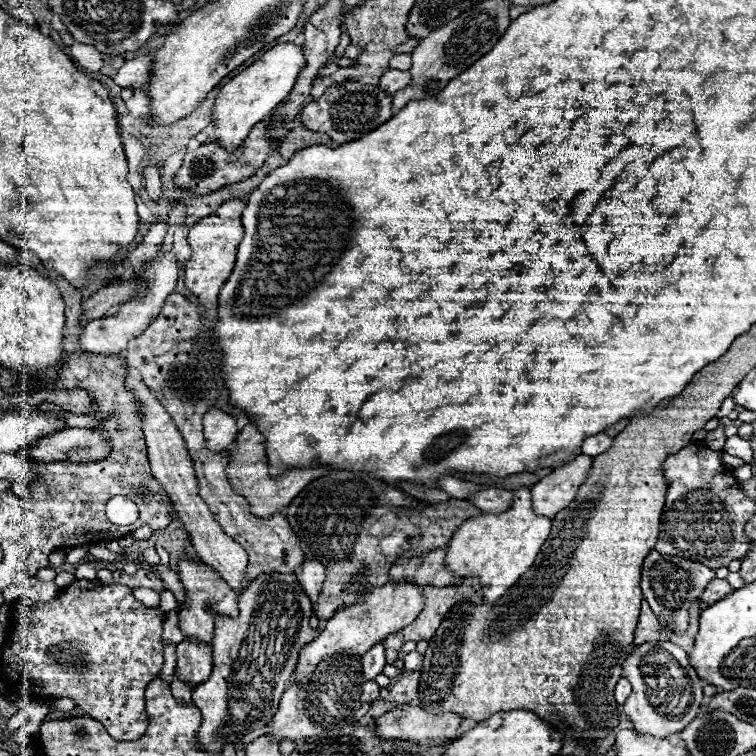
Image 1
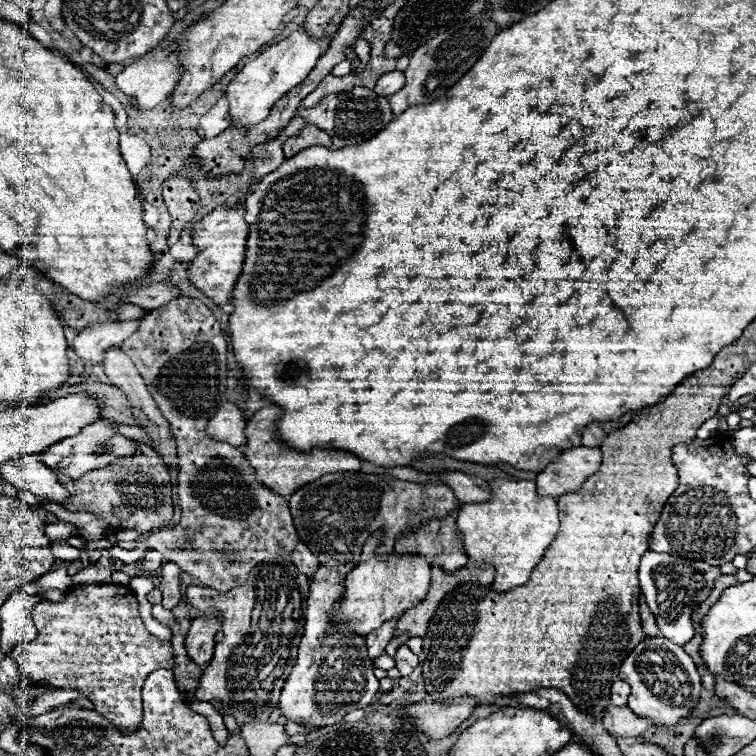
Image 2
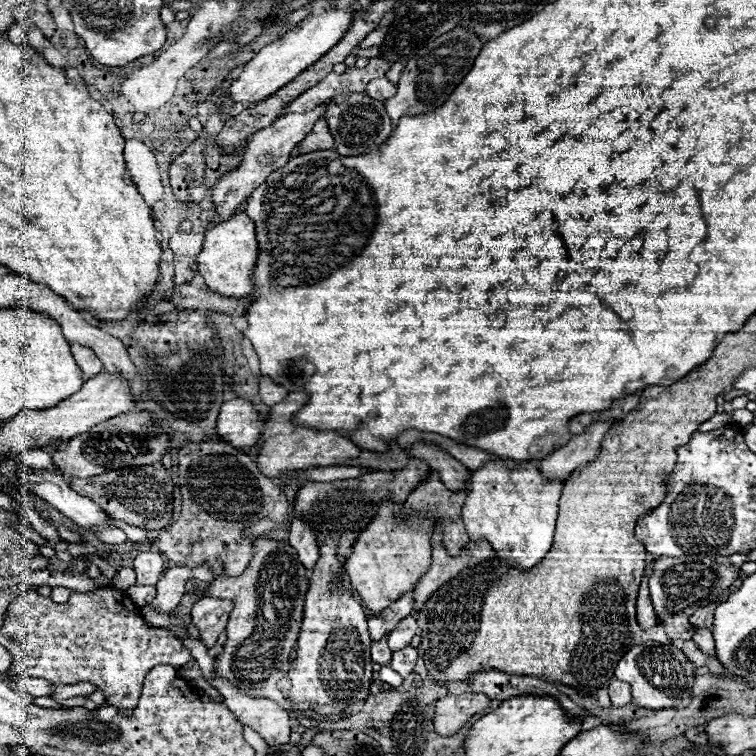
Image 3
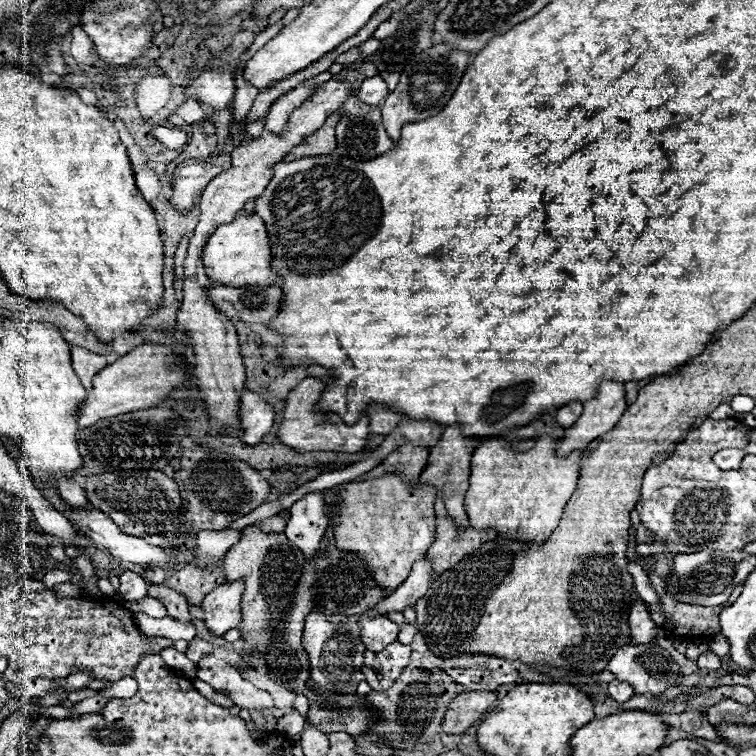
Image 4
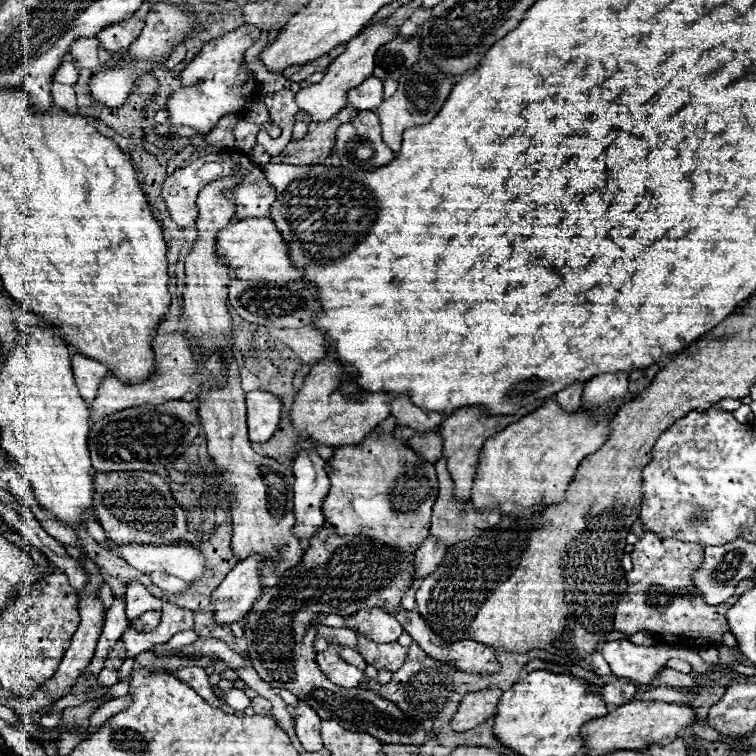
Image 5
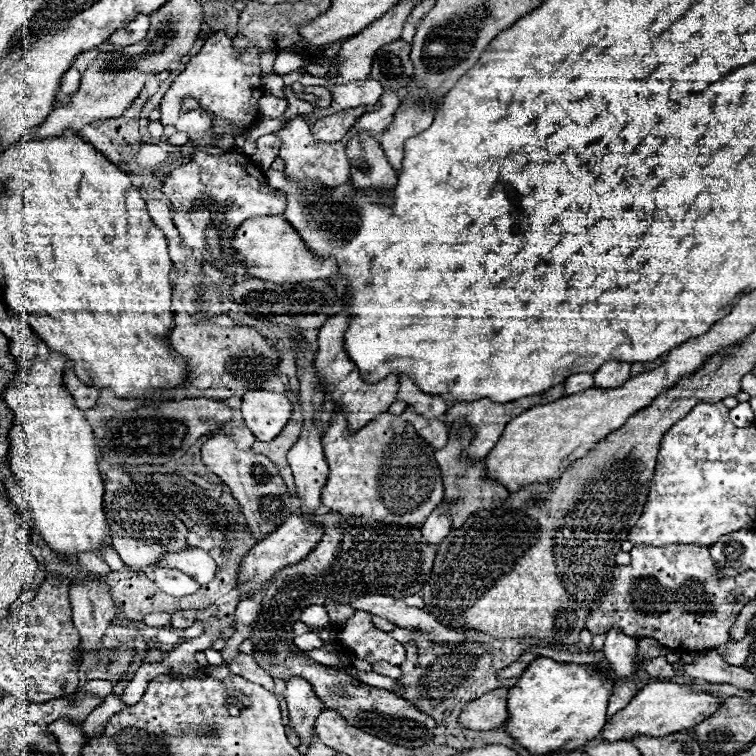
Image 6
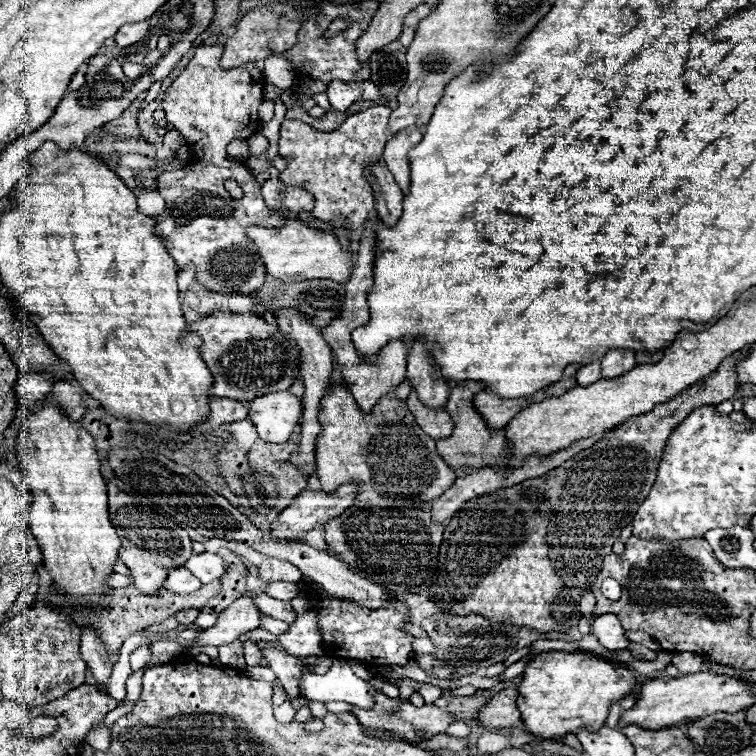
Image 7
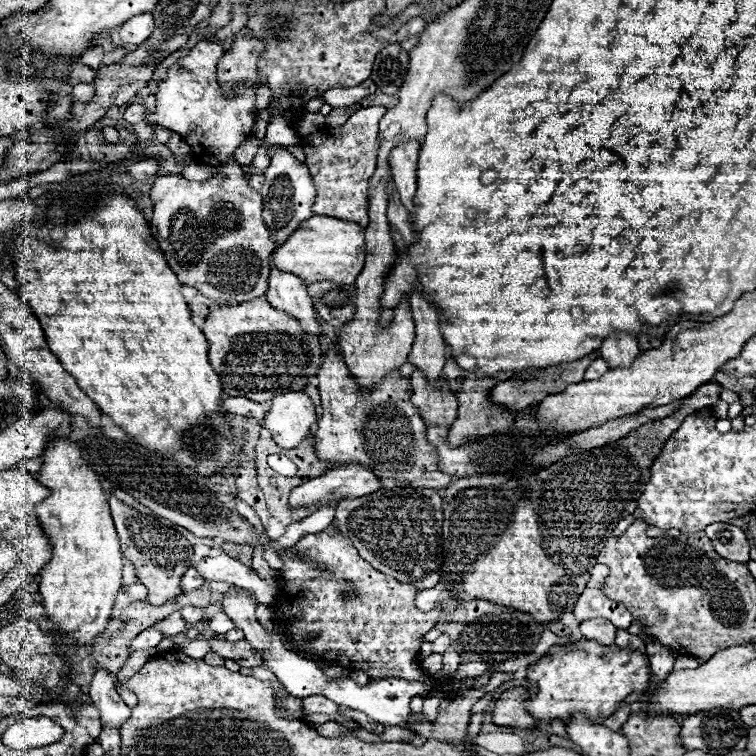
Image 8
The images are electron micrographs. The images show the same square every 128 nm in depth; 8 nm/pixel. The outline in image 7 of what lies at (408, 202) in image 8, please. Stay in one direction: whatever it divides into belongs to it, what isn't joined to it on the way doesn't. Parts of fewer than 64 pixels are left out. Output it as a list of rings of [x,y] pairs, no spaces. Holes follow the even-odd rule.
[[[410,126],[408,130],[400,130],[400,134],[394,134],[384,148],[384,162],[394,174],[396,182],[400,184],[402,192],[408,192],[408,182],[410,182],[410,166],[408,166],[408,150],[412,150],[420,140],[422,140],[424,128],[420,126]]]

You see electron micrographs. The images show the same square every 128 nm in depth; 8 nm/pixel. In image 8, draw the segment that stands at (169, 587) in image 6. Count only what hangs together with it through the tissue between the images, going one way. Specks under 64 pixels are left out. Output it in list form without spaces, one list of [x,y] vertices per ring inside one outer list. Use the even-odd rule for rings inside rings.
[[[188,568],[180,580],[180,586],[184,592],[190,592],[190,590],[198,590],[200,586],[204,584],[204,578],[198,576],[198,572],[194,568]]]

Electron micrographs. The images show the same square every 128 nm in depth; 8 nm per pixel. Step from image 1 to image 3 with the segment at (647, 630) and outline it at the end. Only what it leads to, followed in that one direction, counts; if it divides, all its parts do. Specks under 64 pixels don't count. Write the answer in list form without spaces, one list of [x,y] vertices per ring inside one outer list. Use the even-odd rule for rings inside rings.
[[[654,561],[649,562],[646,567],[644,576],[642,578],[642,586],[640,586],[640,592],[638,592],[638,602],[636,602],[636,616],[638,616],[638,624],[648,630],[648,628],[654,628],[658,624],[656,616],[654,616],[654,608],[652,608],[652,602],[650,602],[650,594],[648,587],[649,576],[652,573],[652,566]]]

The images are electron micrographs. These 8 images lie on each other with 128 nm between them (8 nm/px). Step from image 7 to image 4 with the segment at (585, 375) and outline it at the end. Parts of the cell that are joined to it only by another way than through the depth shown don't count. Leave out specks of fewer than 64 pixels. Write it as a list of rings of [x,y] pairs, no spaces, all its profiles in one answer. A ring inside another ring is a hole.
[[[572,402],[572,404],[566,404],[566,406],[562,406],[558,412],[556,412],[556,420],[558,420],[558,424],[560,426],[564,426],[564,428],[570,428],[570,426],[574,426],[576,424],[576,420],[580,418],[580,414],[582,414],[582,404],[580,402]]]

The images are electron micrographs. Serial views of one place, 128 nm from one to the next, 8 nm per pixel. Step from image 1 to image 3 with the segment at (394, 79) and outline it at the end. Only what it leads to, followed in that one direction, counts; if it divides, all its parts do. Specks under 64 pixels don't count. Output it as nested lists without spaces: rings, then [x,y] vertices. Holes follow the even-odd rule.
[[[376,78],[368,84],[366,94],[376,100],[388,100],[388,98],[392,98],[392,94],[396,94],[396,86],[392,82],[388,82],[388,78]]]

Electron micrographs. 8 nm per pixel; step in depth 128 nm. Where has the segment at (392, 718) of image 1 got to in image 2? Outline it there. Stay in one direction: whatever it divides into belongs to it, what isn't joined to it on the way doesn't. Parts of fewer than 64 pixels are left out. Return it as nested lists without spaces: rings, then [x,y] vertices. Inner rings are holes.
[[[456,698],[452,702],[416,702],[406,708],[406,718],[416,726],[416,730],[428,734],[430,738],[450,736],[476,708],[472,698]]]

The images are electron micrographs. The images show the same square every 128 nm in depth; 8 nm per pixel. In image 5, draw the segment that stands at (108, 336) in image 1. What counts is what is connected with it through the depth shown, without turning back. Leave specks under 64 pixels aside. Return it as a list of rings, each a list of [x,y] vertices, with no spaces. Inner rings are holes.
[[[72,354],[72,370],[74,378],[80,390],[80,396],[86,402],[92,402],[98,392],[100,380],[108,374],[106,366],[100,366],[100,362],[92,362],[92,358],[84,358],[82,354]]]

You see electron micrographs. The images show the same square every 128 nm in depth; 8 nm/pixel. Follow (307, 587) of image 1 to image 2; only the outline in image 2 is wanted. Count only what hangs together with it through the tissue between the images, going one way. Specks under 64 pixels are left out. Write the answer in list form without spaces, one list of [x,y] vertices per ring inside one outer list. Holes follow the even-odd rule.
[[[302,542],[296,546],[296,550],[294,550],[294,554],[292,554],[292,562],[294,562],[296,568],[300,568],[300,570],[306,574],[308,580],[314,578],[318,566],[320,566],[318,558],[316,558],[316,556],[314,556]]]

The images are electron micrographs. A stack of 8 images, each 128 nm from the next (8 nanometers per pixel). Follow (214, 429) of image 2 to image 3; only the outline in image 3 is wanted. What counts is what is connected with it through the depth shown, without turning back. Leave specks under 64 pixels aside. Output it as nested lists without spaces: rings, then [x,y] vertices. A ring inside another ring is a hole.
[[[234,398],[224,402],[220,410],[216,434],[234,448],[252,448],[260,440],[260,426],[262,420],[254,406],[244,398]]]

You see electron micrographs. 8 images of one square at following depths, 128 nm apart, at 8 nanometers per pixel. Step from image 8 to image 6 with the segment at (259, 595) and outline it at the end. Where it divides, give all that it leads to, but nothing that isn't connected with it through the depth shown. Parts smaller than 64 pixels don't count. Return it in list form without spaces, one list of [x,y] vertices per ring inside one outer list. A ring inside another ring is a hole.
[[[184,548],[180,552],[164,554],[156,566],[168,566],[176,568],[188,576],[192,576],[196,582],[210,582],[216,574],[216,562],[210,558],[208,552],[202,548]]]

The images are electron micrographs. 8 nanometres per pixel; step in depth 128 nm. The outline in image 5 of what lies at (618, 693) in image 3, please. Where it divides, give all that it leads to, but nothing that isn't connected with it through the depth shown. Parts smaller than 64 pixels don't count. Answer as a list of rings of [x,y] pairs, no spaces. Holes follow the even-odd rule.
[[[614,680],[614,682],[610,682],[610,684],[604,686],[602,698],[604,698],[610,706],[622,706],[622,704],[628,702],[634,694],[636,694],[636,686],[634,686],[634,684],[622,682],[622,680]]]

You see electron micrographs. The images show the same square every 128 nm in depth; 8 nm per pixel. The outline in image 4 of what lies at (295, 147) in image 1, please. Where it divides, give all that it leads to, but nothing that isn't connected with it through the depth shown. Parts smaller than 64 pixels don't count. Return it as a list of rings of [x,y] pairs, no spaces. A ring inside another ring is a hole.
[[[332,114],[326,118],[324,126],[320,130],[316,130],[314,134],[306,136],[298,146],[292,148],[292,152],[284,158],[288,160],[298,160],[298,158],[306,158],[306,156],[320,156],[320,154],[332,154],[332,150],[336,148],[336,140],[334,140],[334,128],[338,122],[338,114]]]

